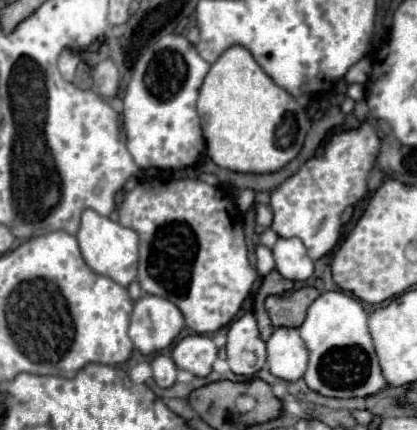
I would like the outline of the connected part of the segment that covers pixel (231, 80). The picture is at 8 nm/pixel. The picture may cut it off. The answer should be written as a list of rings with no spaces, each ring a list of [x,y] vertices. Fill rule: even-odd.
[[[230,46],[208,70],[198,96],[208,156],[234,172],[276,172],[300,152],[310,128],[304,108],[258,66],[244,46]]]

